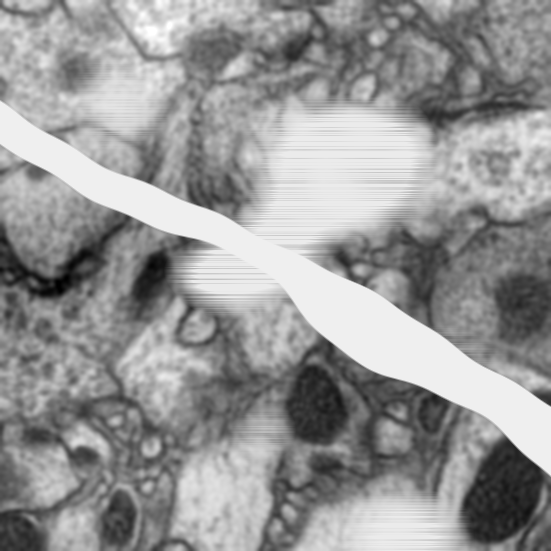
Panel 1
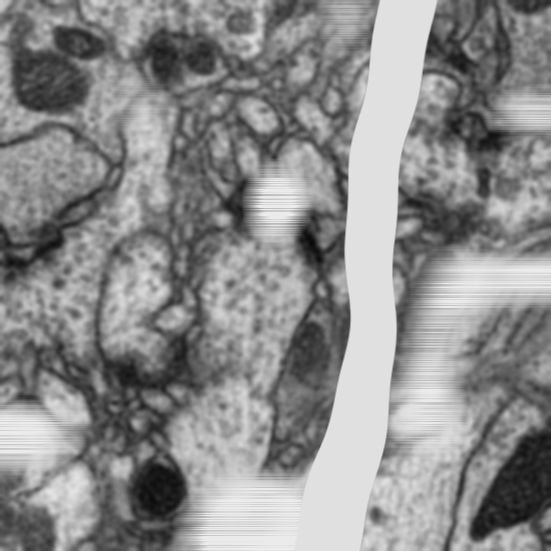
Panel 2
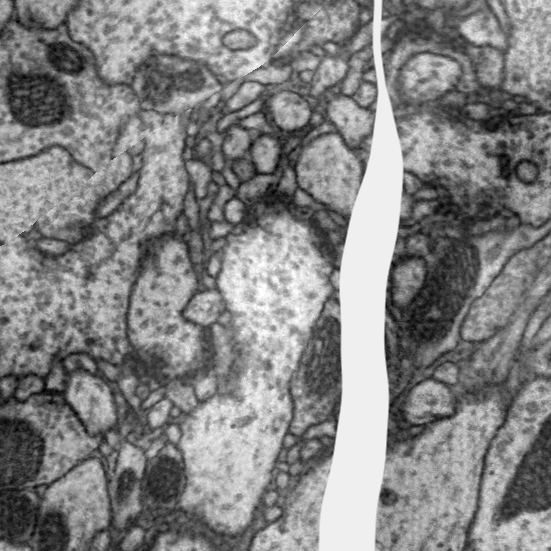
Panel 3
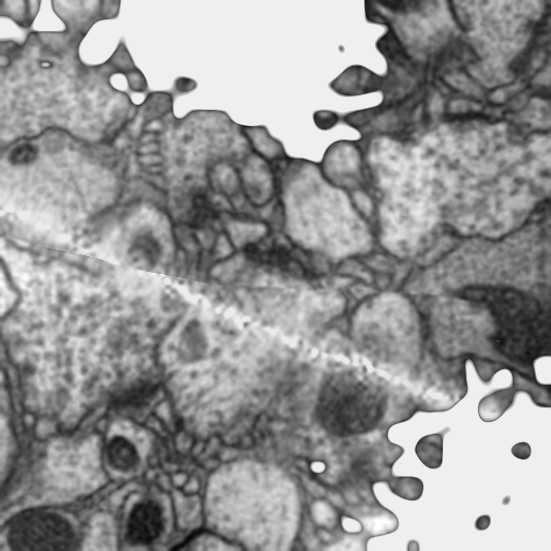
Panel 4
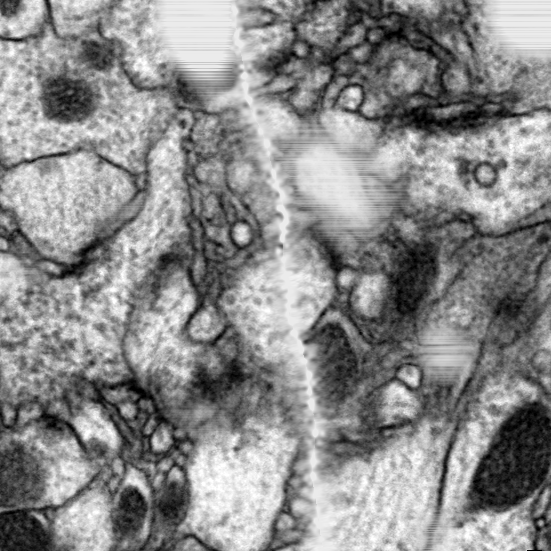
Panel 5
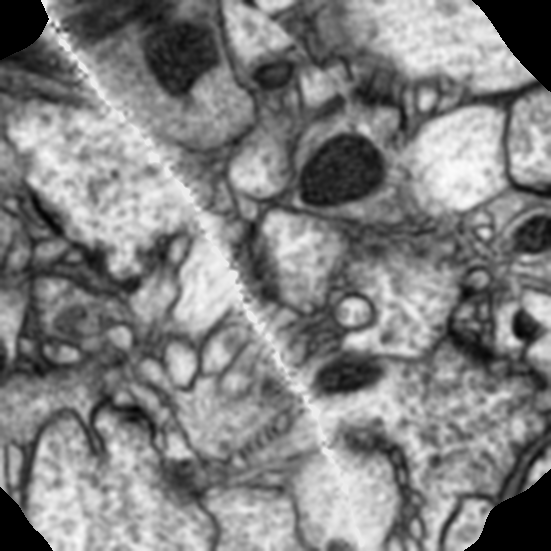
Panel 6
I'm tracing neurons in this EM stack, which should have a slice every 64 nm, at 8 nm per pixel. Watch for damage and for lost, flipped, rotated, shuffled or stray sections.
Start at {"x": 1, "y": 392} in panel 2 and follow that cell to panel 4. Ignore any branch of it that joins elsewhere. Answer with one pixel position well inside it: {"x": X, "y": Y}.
{"x": 46, "y": 428}

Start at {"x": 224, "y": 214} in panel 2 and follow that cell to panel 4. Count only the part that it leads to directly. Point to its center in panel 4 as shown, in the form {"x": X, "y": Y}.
{"x": 245, "y": 234}

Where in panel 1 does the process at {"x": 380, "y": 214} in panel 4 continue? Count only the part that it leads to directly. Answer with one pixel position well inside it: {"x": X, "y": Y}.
{"x": 549, "y": 150}

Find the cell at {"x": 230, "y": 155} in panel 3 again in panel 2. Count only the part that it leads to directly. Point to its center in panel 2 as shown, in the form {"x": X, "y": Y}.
{"x": 220, "y": 140}

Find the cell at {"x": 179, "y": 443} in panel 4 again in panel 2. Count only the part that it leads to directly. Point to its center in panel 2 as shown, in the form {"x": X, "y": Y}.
{"x": 138, "y": 421}

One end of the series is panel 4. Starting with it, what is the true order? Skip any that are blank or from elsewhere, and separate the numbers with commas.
4, 6, 1, 5, 3, 2

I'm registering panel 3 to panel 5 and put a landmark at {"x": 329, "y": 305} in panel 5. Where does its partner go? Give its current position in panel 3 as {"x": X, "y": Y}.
{"x": 326, "y": 303}

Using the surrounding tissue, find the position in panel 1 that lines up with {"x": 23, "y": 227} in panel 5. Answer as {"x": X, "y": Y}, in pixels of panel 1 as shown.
{"x": 10, "y": 235}

